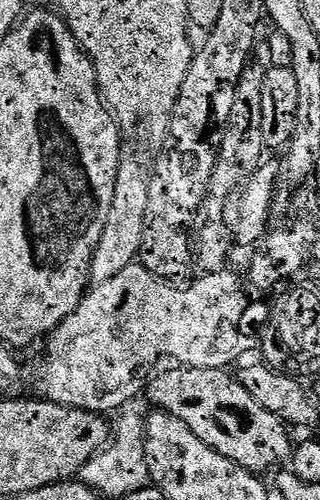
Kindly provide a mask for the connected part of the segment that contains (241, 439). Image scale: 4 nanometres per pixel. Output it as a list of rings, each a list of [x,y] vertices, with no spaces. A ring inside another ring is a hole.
[[[170,366],[167,372],[160,373],[151,384],[145,385],[144,396],[154,403],[153,407],[157,411],[167,412],[172,418],[180,418],[180,422],[184,422],[184,426],[188,426],[188,430],[192,430],[192,434],[204,442],[204,446],[224,454],[224,458],[236,462],[241,468],[247,468],[255,474],[263,474],[269,468],[277,469],[282,466],[277,464],[285,460],[287,463],[292,456],[292,443],[286,433],[287,425],[276,414],[264,410],[264,406],[260,406],[260,402],[256,402],[256,398],[252,398],[252,394],[248,394],[240,381],[230,374],[220,368]]]

